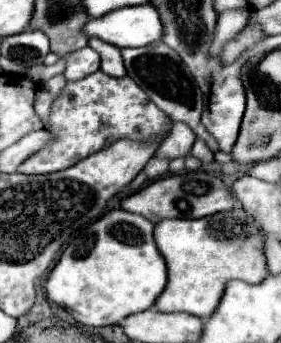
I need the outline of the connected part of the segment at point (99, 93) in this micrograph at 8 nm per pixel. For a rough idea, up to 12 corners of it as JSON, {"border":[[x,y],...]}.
{"border":[[99,70],[53,102],[53,144],[21,174],[59,172],[171,120],[127,76]]}

